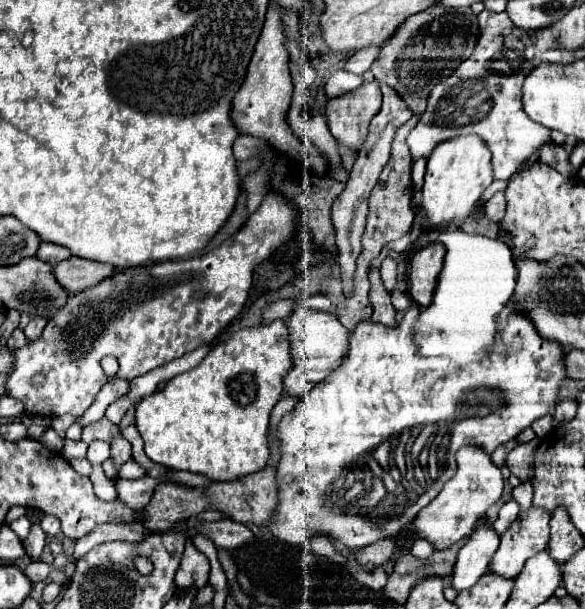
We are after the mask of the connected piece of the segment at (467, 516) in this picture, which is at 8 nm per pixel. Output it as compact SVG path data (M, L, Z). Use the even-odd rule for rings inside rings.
M464 446L458 450L456 462L458 472L452 476L446 488L442 488L438 500L434 500L434 504L428 504L414 520L414 532L430 540L438 550L450 548L458 540L470 536L474 532L474 526L478 526L478 520L484 518L486 510L502 496L504 488L502 470L492 462L490 454L484 448Z

